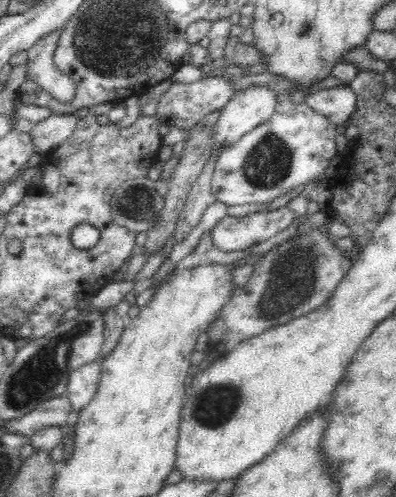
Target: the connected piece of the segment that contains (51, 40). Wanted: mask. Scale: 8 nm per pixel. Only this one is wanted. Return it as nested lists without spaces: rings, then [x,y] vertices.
[[[52,32],[27,50],[25,77],[27,88],[40,88],[60,102],[68,102],[74,96],[75,84],[57,70],[53,60],[59,34]]]

